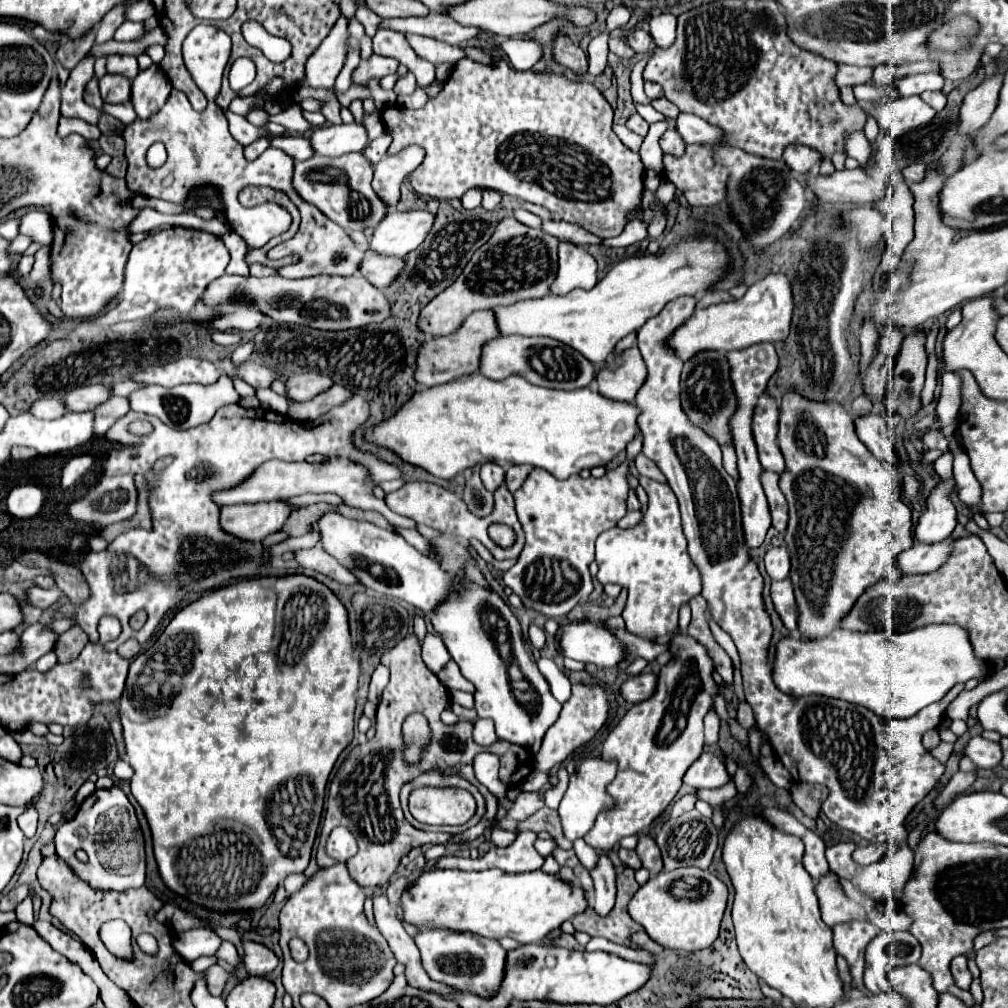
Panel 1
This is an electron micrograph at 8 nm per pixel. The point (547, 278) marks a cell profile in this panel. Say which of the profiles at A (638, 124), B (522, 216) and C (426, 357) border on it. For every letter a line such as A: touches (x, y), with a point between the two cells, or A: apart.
A: apart
B: touches (524, 223)
C: touches (462, 323)

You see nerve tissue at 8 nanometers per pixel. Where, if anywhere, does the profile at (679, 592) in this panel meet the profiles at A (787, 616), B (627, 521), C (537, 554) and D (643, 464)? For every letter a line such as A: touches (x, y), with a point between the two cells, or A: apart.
A: apart
B: touches (632, 526)
C: touches (596, 539)
D: touches (653, 479)

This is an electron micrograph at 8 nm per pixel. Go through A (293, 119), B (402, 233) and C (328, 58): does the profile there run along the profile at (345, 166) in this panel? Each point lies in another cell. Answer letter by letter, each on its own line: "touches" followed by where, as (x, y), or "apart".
A: apart
B: touches (383, 219)
C: apart

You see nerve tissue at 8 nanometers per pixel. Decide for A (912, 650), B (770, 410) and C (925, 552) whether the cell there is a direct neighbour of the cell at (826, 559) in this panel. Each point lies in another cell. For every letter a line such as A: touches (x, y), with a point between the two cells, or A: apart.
A: touches (818, 638)
B: touches (777, 441)
C: touches (899, 555)

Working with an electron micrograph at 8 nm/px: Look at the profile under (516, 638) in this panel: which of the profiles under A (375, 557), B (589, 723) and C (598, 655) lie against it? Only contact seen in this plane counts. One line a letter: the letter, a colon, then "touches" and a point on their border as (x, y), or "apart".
A: touches (443, 603)
B: touches (548, 730)
C: apart

